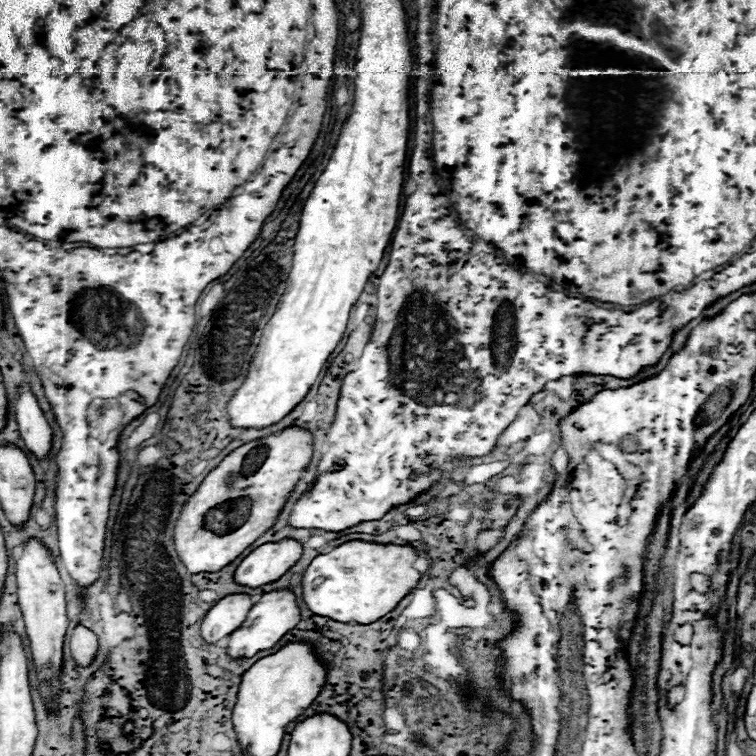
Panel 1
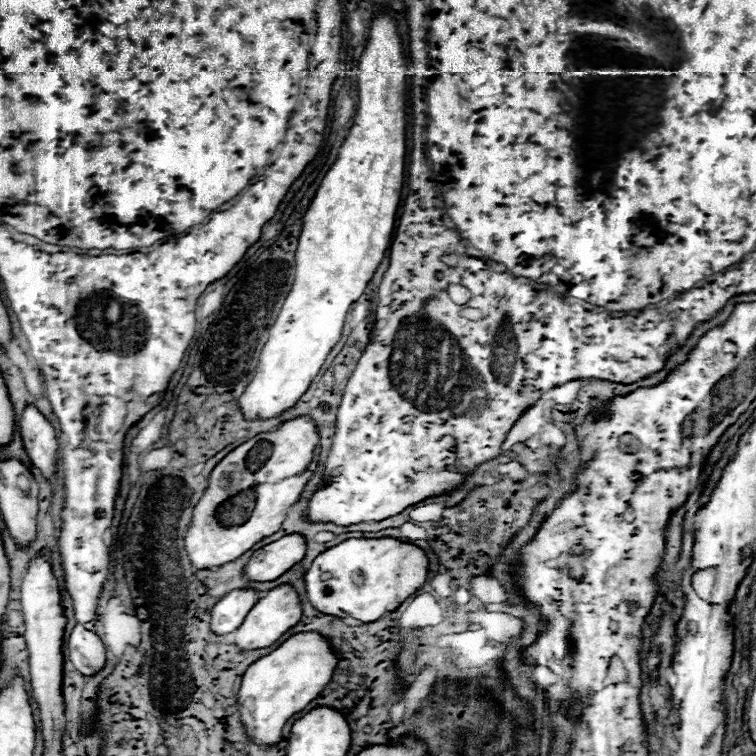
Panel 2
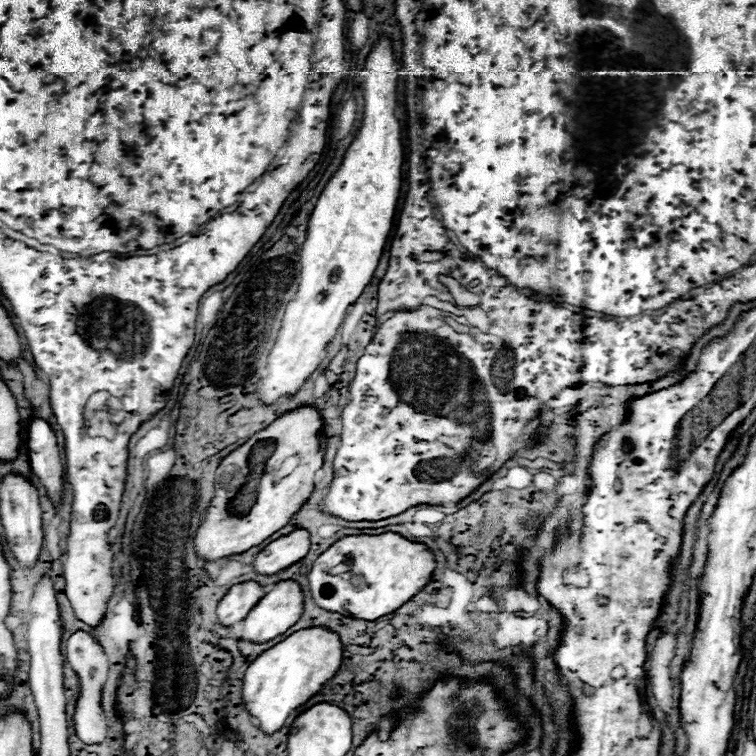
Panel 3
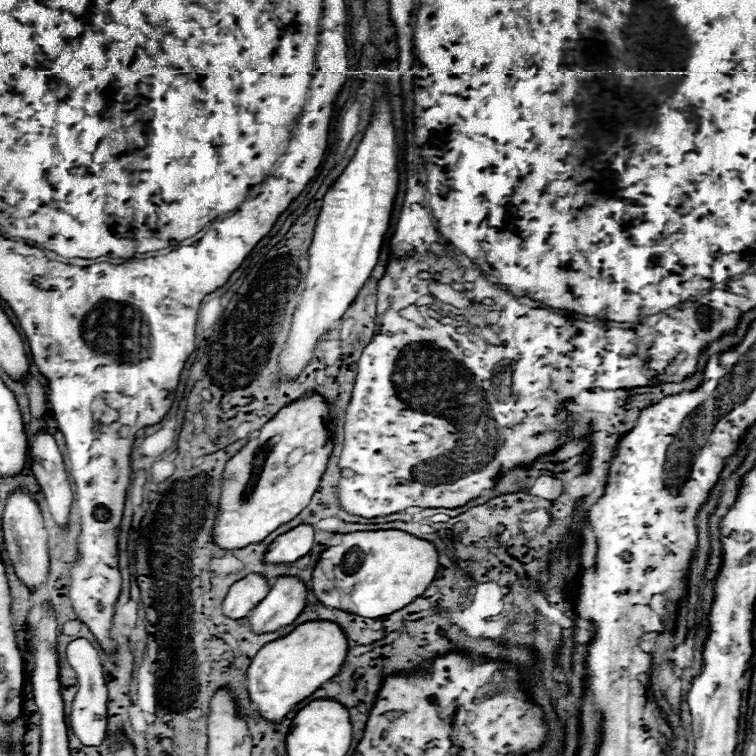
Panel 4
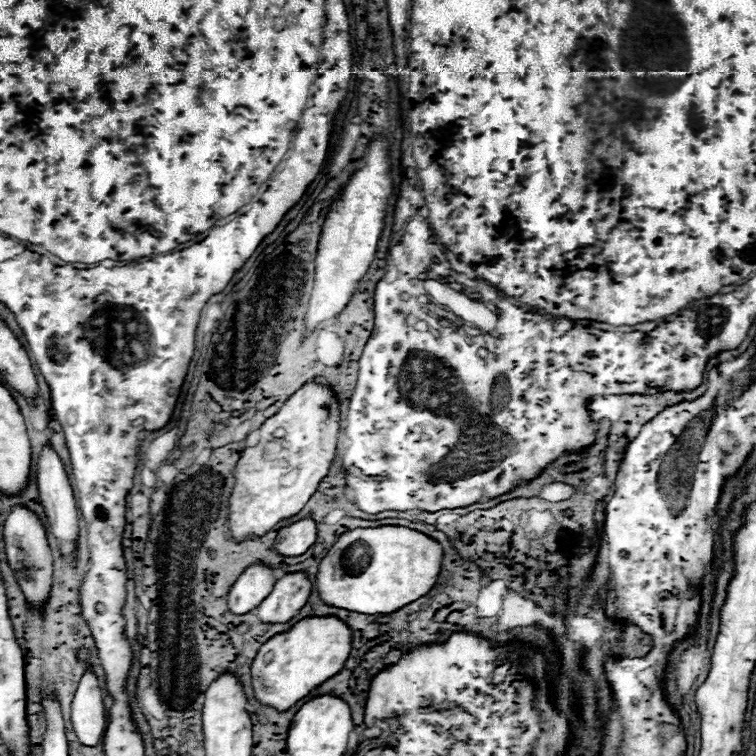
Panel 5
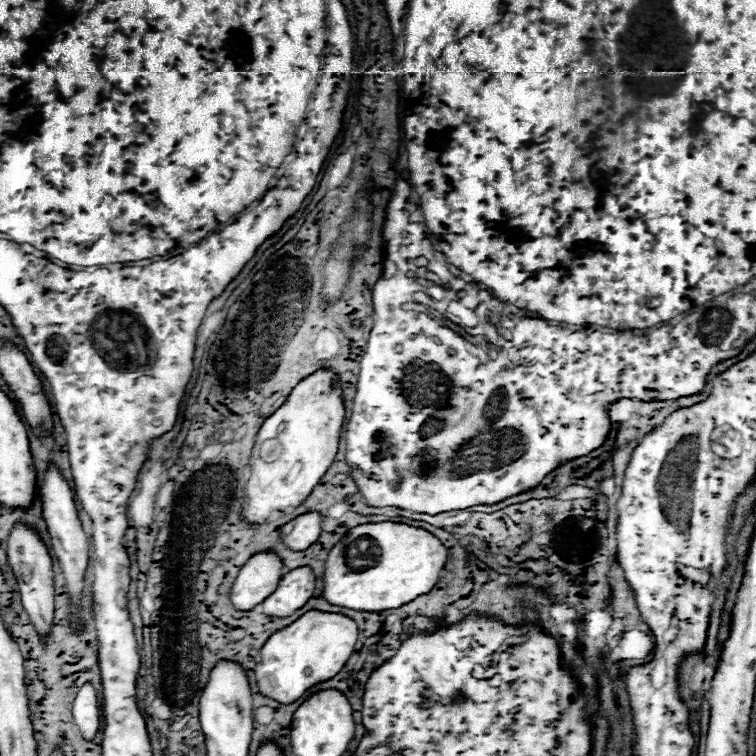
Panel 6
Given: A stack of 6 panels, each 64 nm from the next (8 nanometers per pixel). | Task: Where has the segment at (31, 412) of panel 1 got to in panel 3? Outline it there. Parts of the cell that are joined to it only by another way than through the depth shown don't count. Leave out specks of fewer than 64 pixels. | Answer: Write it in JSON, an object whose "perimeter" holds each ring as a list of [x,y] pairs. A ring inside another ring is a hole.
{"perimeter":[[[34,420],[28,428],[28,458],[34,474],[44,484],[48,498],[58,508],[64,488],[64,464],[54,430],[44,420]]]}

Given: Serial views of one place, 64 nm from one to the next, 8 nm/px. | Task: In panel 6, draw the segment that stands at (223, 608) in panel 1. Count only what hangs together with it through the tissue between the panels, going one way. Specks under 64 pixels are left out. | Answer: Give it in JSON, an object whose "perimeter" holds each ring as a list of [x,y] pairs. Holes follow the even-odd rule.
{"perimeter":[[[256,552],[240,568],[230,600],[238,610],[252,610],[264,602],[282,580],[282,558],[274,552]]]}

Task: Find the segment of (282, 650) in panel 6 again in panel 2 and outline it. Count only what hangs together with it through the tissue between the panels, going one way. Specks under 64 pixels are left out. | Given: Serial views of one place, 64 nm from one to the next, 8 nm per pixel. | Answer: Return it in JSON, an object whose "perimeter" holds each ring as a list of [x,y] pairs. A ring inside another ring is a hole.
{"perimeter":[[[298,632],[268,656],[258,658],[242,676],[238,692],[238,712],[248,726],[248,736],[256,744],[278,744],[286,720],[312,702],[330,682],[338,654],[318,632]]]}

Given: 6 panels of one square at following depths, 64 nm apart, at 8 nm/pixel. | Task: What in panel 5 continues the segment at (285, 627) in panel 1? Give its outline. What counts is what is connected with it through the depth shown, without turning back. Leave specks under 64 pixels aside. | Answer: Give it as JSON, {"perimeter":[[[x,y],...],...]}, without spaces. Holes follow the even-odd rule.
{"perimeter":[[[306,572],[284,574],[276,582],[276,588],[252,612],[268,624],[290,620],[304,608],[310,592],[312,592],[312,582]]]}

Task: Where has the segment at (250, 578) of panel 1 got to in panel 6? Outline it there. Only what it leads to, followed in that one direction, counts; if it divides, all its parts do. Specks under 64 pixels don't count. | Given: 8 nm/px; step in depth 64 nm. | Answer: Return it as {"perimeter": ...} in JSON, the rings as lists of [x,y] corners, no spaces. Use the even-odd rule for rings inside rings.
{"perimeter":[[[306,512],[282,526],[282,540],[292,550],[306,550],[322,532],[322,516],[318,512]]]}

